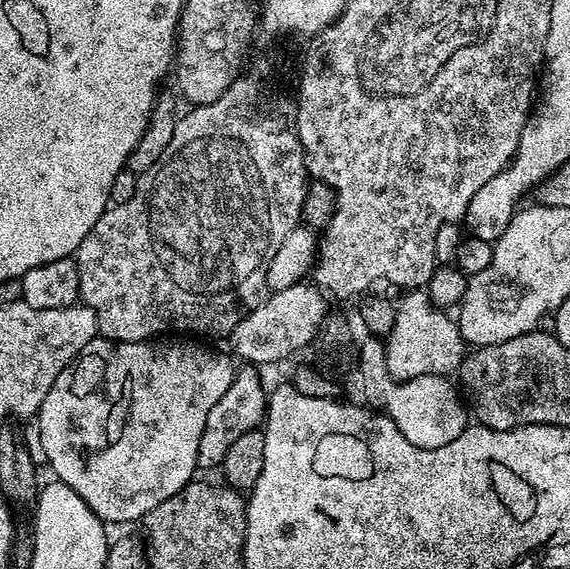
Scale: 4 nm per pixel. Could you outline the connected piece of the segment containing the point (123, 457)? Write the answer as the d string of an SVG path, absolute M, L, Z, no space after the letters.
M96 338L90 340L67 363L65 370L61 370L61 374L57 374L49 394L45 394L45 402L41 402L41 410L37 417L39 444L43 447L43 456L47 459L48 466L55 471L52 472L54 479L65 482L70 488L77 490L77 494L81 494L81 498L85 498L85 502L91 507L93 514L97 514L99 519L108 525L127 524L130 520L142 521L143 516L149 514L149 510L153 510L153 506L161 506L161 502L173 498L173 494L177 494L177 490L181 490L186 484L190 484L196 475L199 463L197 450L201 446L201 434L205 430L209 410L213 410L213 406L217 406L217 402L221 402L221 394L225 394L225 390L229 390L229 382L233 382L237 371L236 361L226 351L224 351L225 353L214 352L213 349L206 348L203 344L206 343L196 342L191 338L152 338L137 342Z

